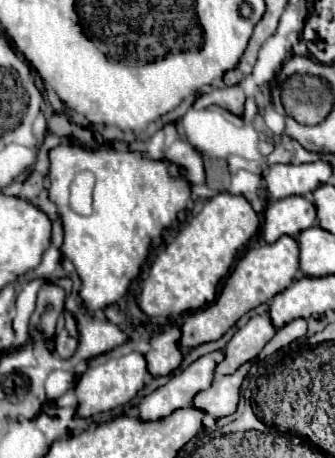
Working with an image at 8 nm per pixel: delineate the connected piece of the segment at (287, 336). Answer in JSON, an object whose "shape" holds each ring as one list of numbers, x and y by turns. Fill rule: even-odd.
{"shape":[[294,319,294,321,290,321,288,325,284,325,282,329,276,331,274,341,272,341,272,345,270,345,272,349,266,347,264,353,274,353,274,351,278,351,280,347,286,347,288,343,300,339,304,333,306,333,306,321,304,321,304,319]]}

